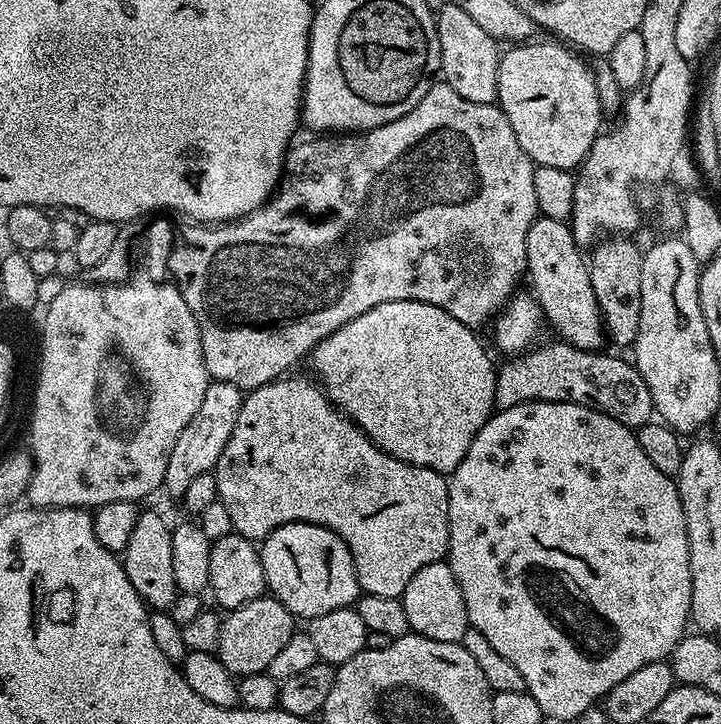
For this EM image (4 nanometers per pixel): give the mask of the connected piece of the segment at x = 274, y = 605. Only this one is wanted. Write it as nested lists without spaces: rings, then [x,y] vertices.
[[[271,594],[259,596],[254,602],[242,605],[241,608],[231,609],[220,621],[220,637],[216,647],[222,666],[239,678],[267,673],[270,662],[280,653],[282,646],[290,642],[294,631],[294,617],[282,606],[282,602]]]

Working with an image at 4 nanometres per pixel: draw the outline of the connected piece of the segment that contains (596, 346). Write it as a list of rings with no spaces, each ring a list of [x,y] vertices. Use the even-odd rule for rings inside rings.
[[[537,215],[536,220],[530,226],[530,234],[526,238],[526,258],[528,259],[527,279],[532,279],[531,295],[536,298],[536,305],[544,313],[547,327],[557,332],[559,339],[566,344],[573,344],[575,348],[581,348],[587,352],[600,350],[605,347],[606,333],[604,319],[600,317],[600,307],[594,298],[594,286],[590,286],[590,274],[588,262],[581,245],[577,244],[571,227],[563,220],[546,218]]]

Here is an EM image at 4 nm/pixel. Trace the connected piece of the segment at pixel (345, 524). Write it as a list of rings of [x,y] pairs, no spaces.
[[[285,374],[278,380],[272,380],[261,388],[251,389],[244,397],[244,405],[238,410],[238,422],[234,422],[234,434],[230,434],[230,442],[226,442],[226,450],[218,458],[214,475],[216,477],[216,494],[218,502],[226,506],[230,513],[232,531],[253,542],[263,542],[278,526],[287,524],[317,524],[329,528],[350,550],[352,561],[356,567],[356,577],[360,583],[360,591],[364,594],[378,594],[382,598],[403,597],[406,586],[410,586],[410,578],[422,570],[422,566],[430,566],[434,562],[444,560],[448,555],[448,480],[443,475],[429,468],[414,466],[386,454],[373,444],[371,438],[357,424],[344,415],[328,398],[327,392],[315,379],[307,380],[304,376]]]

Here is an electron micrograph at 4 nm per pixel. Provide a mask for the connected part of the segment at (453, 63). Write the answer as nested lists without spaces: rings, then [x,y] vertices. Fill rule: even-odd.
[[[445,2],[435,13],[438,42],[440,43],[440,72],[443,83],[449,84],[466,102],[496,104],[498,94],[498,66],[502,48],[498,41],[482,30],[462,6]]]

